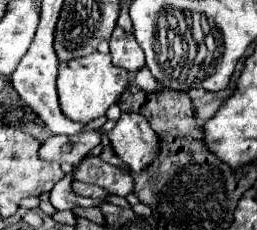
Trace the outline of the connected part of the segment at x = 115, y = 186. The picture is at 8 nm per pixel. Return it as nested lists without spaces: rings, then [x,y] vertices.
[[[98,156],[84,160],[74,168],[74,180],[96,184],[104,188],[108,194],[128,196],[134,190],[134,176],[130,170],[122,170],[102,162]]]

